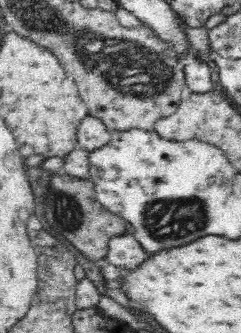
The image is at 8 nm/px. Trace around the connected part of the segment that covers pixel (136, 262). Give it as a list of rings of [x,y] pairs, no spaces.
[[[129,233],[110,239],[106,257],[109,259],[109,263],[118,267],[125,274],[137,271],[143,261],[147,259],[143,248]]]

